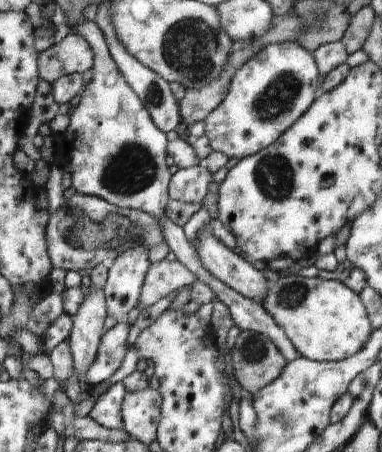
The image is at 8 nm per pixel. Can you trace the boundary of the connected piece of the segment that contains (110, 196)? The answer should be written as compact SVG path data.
M86 19L84 23L76 26L74 31L91 44L91 50L94 52L91 81L85 85L80 102L69 117L70 123L63 135L64 141L70 147L68 149L70 163L64 169L73 175L76 193L96 196L121 208L140 210L159 220L163 239L176 255L176 259L192 270L198 280L207 283L213 293L216 293L216 297L230 309L236 327L241 331L264 333L276 343L286 361L296 359L299 353L292 345L292 341L286 337L284 329L272 319L272 315L264 309L264 306L240 295L210 275L201 264L196 247L191 244L182 226L172 222L166 215L168 181L170 181L170 171L166 167L169 144L166 134L154 125L150 114L110 57L105 37L96 22Z

